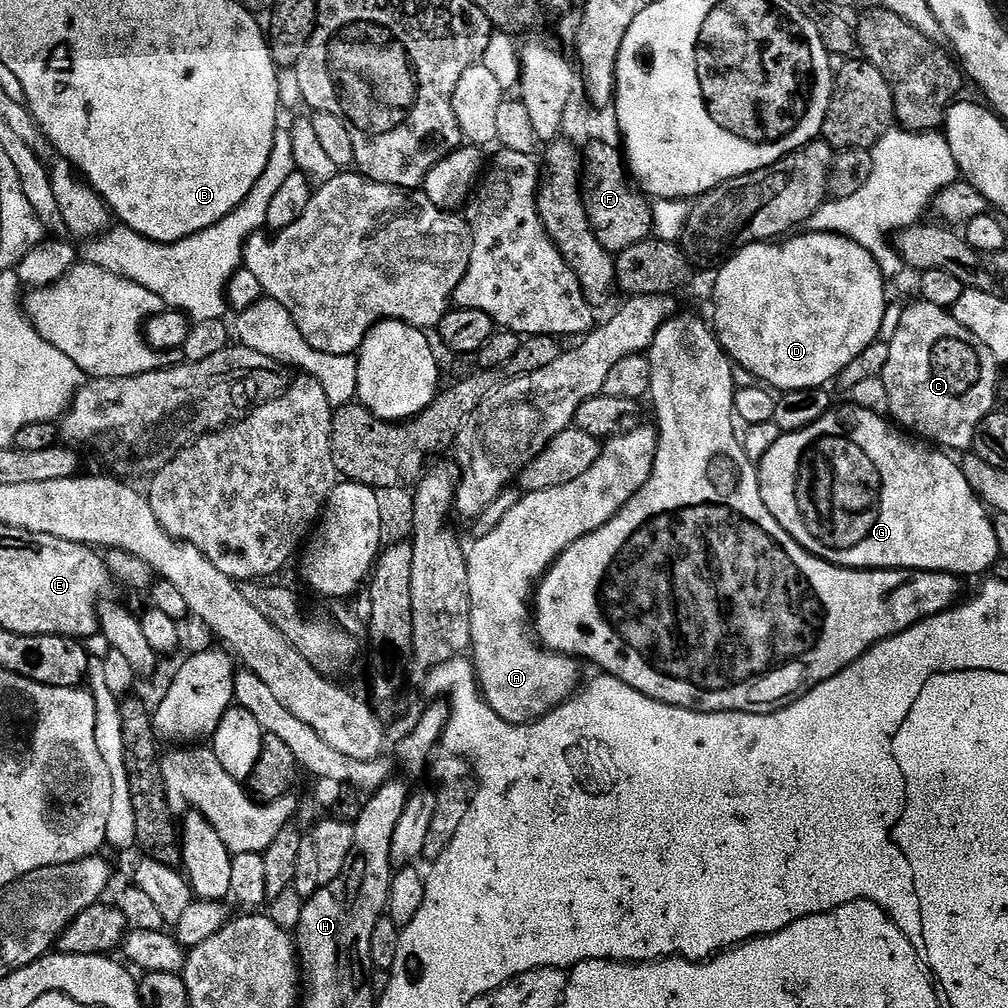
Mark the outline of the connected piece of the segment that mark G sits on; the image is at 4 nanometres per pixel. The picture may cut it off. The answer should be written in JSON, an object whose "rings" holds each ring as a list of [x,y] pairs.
{"rings":[[[845,403],[845,408],[833,407],[818,422],[806,426],[800,432],[785,432],[777,435],[777,440],[768,448],[768,453],[758,460],[760,474],[760,489],[762,498],[774,514],[774,518],[797,542],[808,552],[829,560],[831,564],[839,564],[841,568],[855,568],[857,570],[887,570],[898,568],[913,572],[950,572],[953,576],[967,578],[967,576],[983,577],[1001,558],[998,539],[995,537],[995,526],[989,509],[981,500],[977,492],[964,477],[964,469],[959,463],[951,460],[949,453],[937,450],[919,439],[913,438],[907,431],[901,430],[891,419],[880,416],[870,410],[862,410],[857,404]]]}

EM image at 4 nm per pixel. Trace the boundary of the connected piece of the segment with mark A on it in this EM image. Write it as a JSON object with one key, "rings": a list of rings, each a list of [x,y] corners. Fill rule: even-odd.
{"rings":[[[618,435],[618,442],[614,442],[611,438],[605,439],[598,454],[598,463],[600,463],[600,468],[604,468],[608,474],[620,472],[620,480],[583,480],[583,478],[574,478],[574,482],[566,482],[566,486],[556,486],[551,487],[550,490],[534,491],[521,495],[507,511],[506,516],[502,518],[498,526],[495,526],[494,530],[491,530],[485,537],[473,539],[471,541],[472,549],[471,546],[467,549],[466,553],[470,574],[470,630],[472,631],[470,656],[473,661],[473,671],[476,674],[477,683],[480,685],[482,698],[508,724],[529,724],[548,715],[553,708],[560,707],[560,705],[569,699],[579,687],[577,684],[580,680],[581,663],[575,657],[562,655],[561,652],[550,652],[548,649],[543,648],[538,643],[537,637],[533,635],[534,628],[530,623],[530,601],[533,599],[534,589],[544,579],[544,575],[548,573],[554,561],[567,548],[574,546],[574,542],[578,542],[586,534],[598,530],[602,526],[606,526],[606,522],[610,522],[610,518],[617,516],[622,510],[622,506],[626,506],[630,502],[630,498],[634,498],[634,494],[638,494],[638,490],[642,490],[642,486],[650,478],[650,474],[644,474],[644,472],[646,470],[652,470],[652,468],[651,466],[644,466],[644,464],[636,464],[636,460],[642,460],[642,454],[640,452],[636,454],[636,448],[632,446],[630,438],[626,438],[626,442],[620,442],[620,435]]]}

